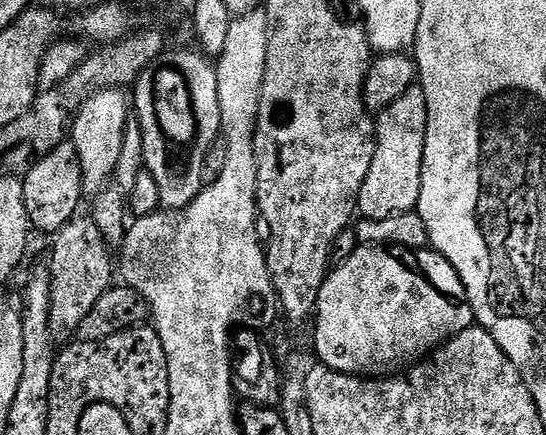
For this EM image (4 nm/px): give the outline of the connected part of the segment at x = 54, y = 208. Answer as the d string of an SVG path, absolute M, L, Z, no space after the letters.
M67 140L61 146L57 146L52 153L41 155L35 161L34 165L25 171L24 177L22 178L22 187L24 188L26 207L30 213L30 221L37 229L39 226L42 230L57 232L70 223L79 213L78 205L81 204L82 193L84 193L82 169L80 168L80 160L78 159L78 153L76 152L73 141Z

